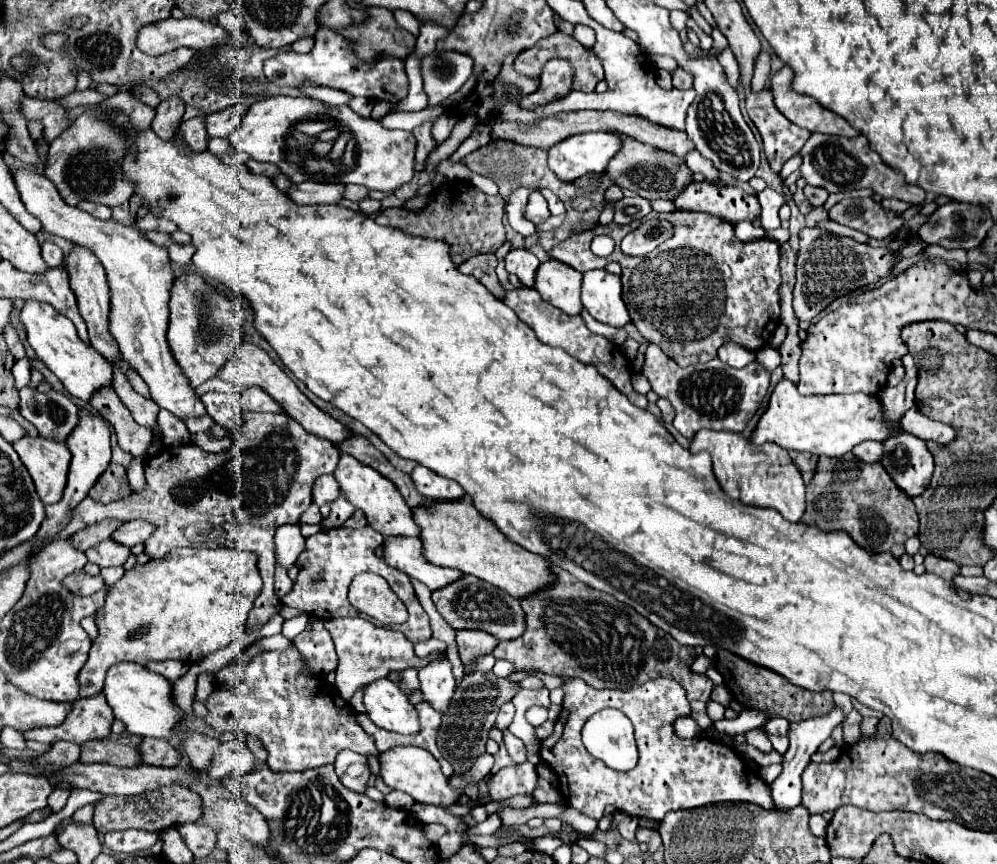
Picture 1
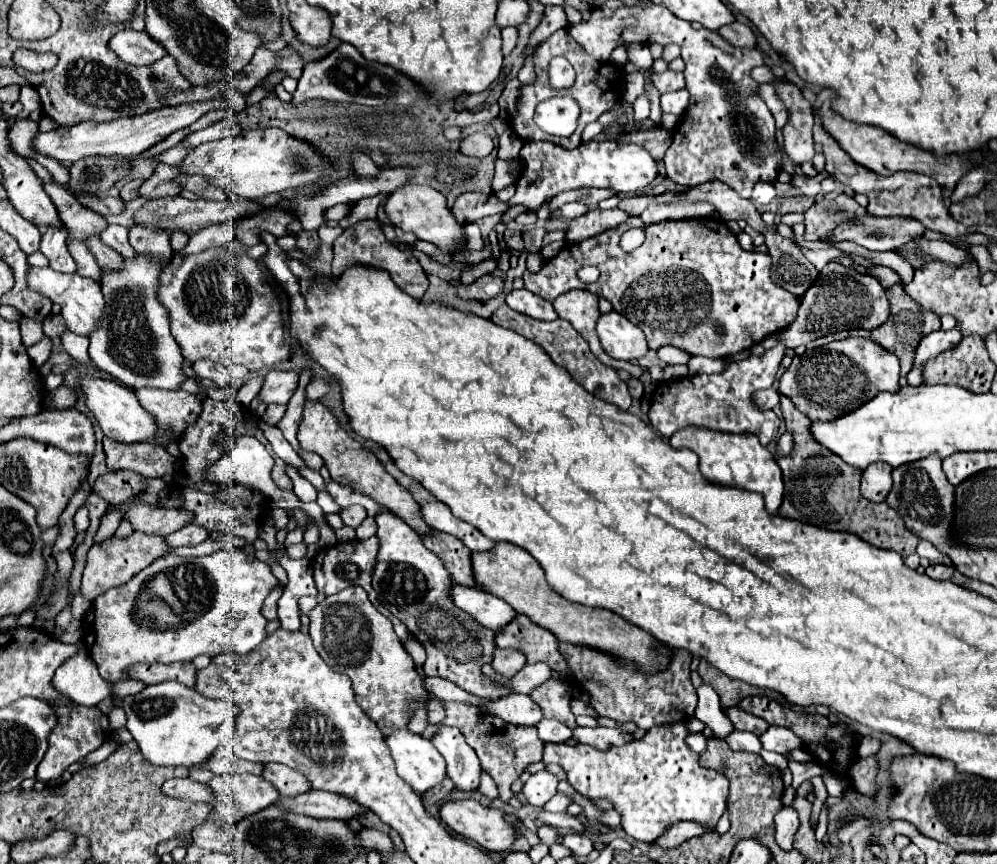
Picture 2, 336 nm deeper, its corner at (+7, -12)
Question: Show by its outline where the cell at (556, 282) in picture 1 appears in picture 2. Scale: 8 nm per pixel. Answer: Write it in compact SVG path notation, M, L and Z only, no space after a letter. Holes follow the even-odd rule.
M568 291L554 301L554 309L562 319L572 323L572 327L588 341L592 353L604 365L612 365L614 369L626 371L626 361L616 361L616 359L608 357L600 345L600 339L596 337L596 321L600 317L600 309L598 309L598 297L594 293Z

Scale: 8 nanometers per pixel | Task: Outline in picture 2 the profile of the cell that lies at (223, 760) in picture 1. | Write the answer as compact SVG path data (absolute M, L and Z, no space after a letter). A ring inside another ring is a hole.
M268 763L266 765L264 779L270 781L280 791L282 797L296 797L296 795L312 789L308 785L308 779L302 773L290 769L286 765L278 765L278 763Z

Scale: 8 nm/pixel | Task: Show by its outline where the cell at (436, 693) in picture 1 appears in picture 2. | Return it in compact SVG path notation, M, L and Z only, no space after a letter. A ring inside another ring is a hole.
M440 727L432 743L446 759L448 777L452 779L454 787L464 793L478 791L482 775L480 759L474 749L464 741L464 737L460 737L460 731L456 727Z

